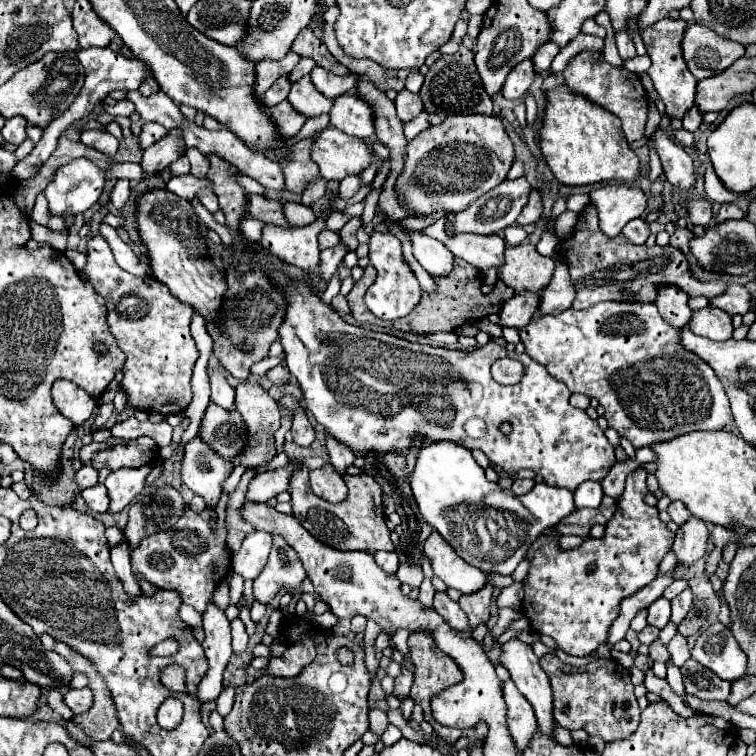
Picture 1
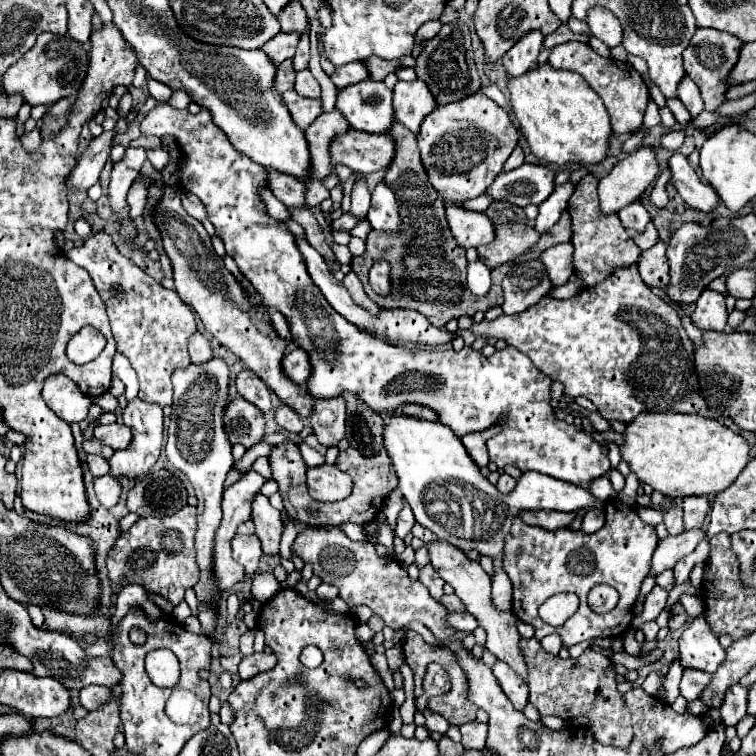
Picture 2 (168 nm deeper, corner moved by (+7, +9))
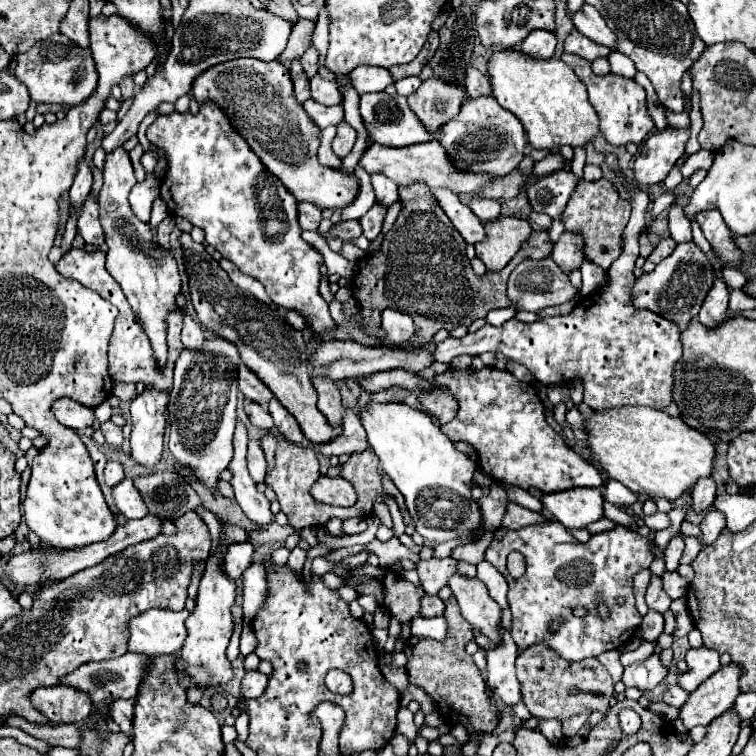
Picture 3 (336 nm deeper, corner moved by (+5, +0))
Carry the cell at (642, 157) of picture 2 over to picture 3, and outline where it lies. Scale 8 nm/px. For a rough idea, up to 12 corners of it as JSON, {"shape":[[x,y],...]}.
{"shape":[[664,128],[642,142],[634,186],[664,180],[684,154],[688,128]]}

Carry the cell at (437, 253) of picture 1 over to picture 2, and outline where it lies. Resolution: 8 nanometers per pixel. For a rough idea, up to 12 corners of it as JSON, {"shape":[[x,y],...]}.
{"shape":[[384,181],[372,191],[366,219],[378,231],[400,231],[398,203]]}

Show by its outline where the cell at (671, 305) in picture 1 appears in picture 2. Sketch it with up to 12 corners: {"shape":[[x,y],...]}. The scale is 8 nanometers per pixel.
{"shape":[[658,241],[638,259],[646,285],[668,287],[666,245]]}

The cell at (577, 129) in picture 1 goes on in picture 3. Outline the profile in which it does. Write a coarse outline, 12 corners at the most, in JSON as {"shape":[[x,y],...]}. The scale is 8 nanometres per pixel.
{"shape":[[490,58],[496,102],[532,148],[600,134],[586,86],[562,60]]}

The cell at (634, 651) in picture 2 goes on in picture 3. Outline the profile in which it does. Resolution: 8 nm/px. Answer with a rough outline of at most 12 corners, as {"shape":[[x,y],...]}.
{"shape":[[659,654],[624,668],[622,682],[652,690],[666,676]]}

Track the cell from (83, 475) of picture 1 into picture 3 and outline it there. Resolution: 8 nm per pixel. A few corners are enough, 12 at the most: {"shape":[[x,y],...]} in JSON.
{"shape":[[108,462],[104,480],[112,488],[124,478],[120,462]]}

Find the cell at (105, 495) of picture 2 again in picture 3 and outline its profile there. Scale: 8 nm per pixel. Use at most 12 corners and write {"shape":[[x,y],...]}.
{"shape":[[126,478],[112,488],[116,508],[126,518],[148,514],[144,500]]}

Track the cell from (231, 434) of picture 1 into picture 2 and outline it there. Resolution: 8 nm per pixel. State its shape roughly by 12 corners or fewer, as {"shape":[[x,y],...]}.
{"shape":[[242,397],[230,401],[224,427],[230,443],[256,445],[264,413]]}

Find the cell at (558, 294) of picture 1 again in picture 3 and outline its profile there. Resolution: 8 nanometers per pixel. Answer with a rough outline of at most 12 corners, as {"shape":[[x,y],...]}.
{"shape":[[564,232],[552,260],[570,274],[582,266],[582,238]]}

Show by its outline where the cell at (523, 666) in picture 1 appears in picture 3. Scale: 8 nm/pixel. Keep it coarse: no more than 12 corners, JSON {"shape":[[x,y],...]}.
{"shape":[[482,580],[448,582],[462,616],[502,646],[502,608]]}

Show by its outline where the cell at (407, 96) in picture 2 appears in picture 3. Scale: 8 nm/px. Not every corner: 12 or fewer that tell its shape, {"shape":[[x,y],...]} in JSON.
{"shape":[[424,80],[408,104],[430,132],[458,114],[460,86]]}

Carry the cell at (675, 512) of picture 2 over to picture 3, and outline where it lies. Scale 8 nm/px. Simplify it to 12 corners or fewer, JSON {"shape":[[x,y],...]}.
{"shape":[[676,534],[664,550],[666,570],[678,570],[684,538]]}

